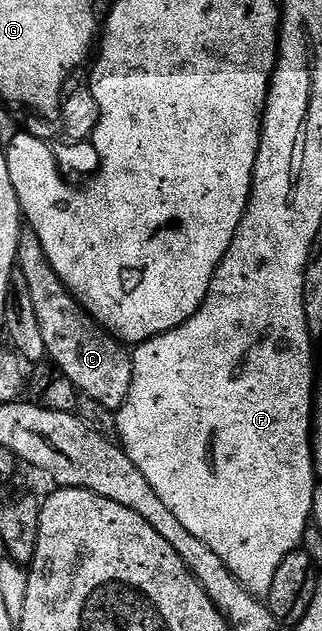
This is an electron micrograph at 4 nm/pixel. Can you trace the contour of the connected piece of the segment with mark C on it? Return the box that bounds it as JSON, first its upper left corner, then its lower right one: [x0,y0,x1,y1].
[17,227,133,410]

